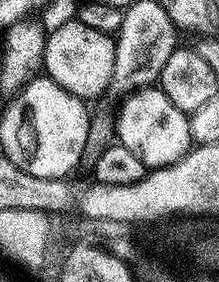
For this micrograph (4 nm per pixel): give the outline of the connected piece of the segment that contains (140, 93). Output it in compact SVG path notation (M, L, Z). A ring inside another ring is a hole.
M151 85L133 92L120 106L116 122L118 141L130 149L130 153L139 155L145 168L169 167L192 150L194 140L189 116L179 111L159 86Z

